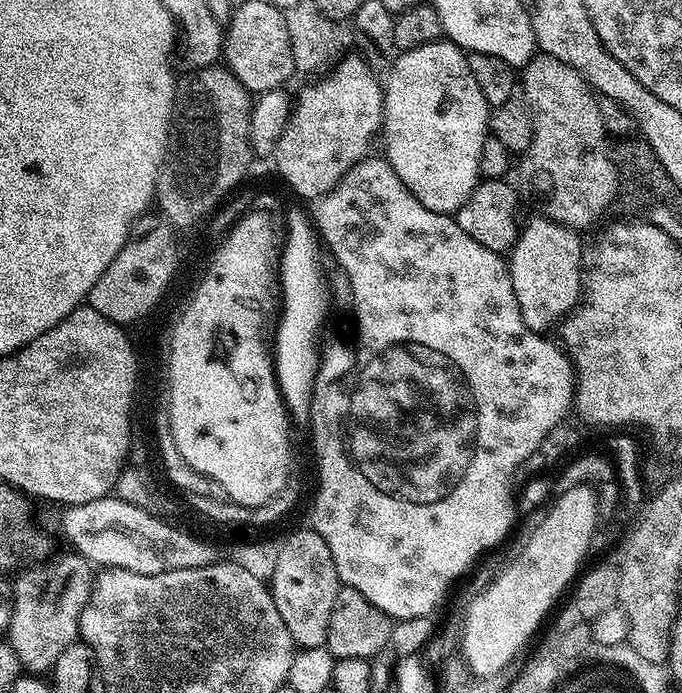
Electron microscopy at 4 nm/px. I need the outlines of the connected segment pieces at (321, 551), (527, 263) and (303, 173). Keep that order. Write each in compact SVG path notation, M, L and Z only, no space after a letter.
M305 526L301 532L283 538L270 579L270 591L286 630L290 630L293 645L318 648L327 641L330 610L334 610L334 598L338 598L340 587L330 546L316 531Z
M536 214L520 230L516 244L510 249L512 289L522 318L530 330L547 333L561 323L576 307L582 291L582 244L573 229Z
M351 54L345 55L343 59L339 61L327 74L321 75L313 84L308 84L300 92L300 97L295 97L292 106L292 116L288 119L288 125L286 130L282 130L282 134L278 138L276 147L274 149L274 157L276 156L276 168L280 171L280 176L297 192L300 196L313 196L313 198L319 198L327 194L334 185L338 183L341 178L349 170L358 163L358 161L365 159L369 155L370 149L368 147L372 144L372 139L377 139L378 133L381 131L384 122L384 89L382 87L381 77L376 77L372 73L372 68L363 60L360 56L351 56Z

